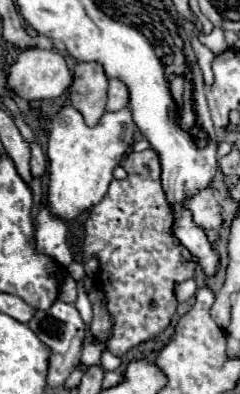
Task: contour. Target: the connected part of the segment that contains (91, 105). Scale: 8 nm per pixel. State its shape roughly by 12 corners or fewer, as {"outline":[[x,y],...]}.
{"outline":[[101,64],[73,68],[69,100],[87,126],[99,122],[107,102]]}

